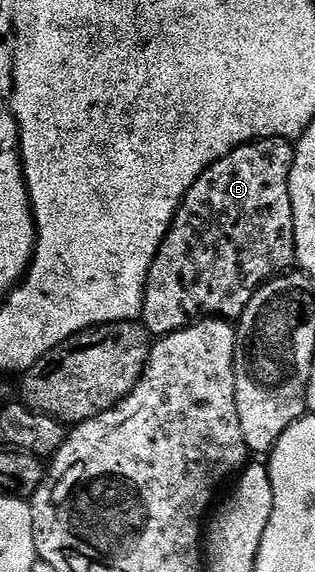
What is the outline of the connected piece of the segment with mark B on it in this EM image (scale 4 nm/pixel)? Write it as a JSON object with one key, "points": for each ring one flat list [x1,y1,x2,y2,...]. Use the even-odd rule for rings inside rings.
{"points":[[275,138,273,140,256,140,252,144,242,144,232,150,223,160,218,160,188,190,182,199,182,205,174,219,174,225,166,236,166,241,160,246,158,257,154,260,154,269,150,271,150,280,146,284,146,301,142,307,141,323,145,324,151,337,161,338,171,336,173,332,184,330,190,324,197,324,203,318,221,318,231,322,237,321,237,316,245,314,254,304,254,296,266,283,276,276,283,275,295,267,296,234,294,233,294,211,292,210,292,194,290,193,290,175,294,165,295,145,289,140]]}

